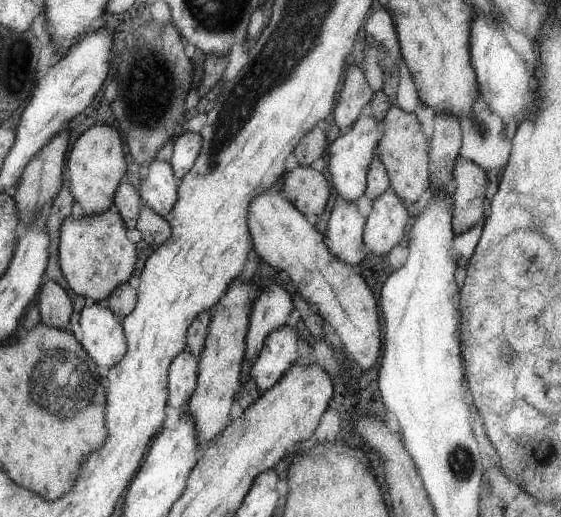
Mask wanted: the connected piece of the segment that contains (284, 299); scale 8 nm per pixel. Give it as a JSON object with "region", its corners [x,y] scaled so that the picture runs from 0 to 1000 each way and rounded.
{"region":[[[478,549],[453,586],[444,646],[437,665],[433,737],[447,727],[449,708],[467,677],[478,646],[526,619],[526,596],[517,569],[499,549]]]}

